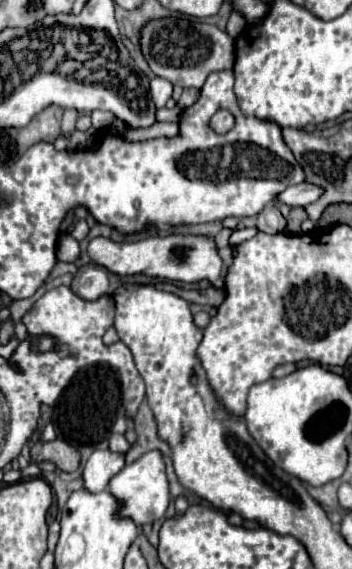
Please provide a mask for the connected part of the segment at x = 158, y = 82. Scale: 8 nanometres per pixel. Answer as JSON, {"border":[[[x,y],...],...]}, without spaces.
{"border":[[[154,77],[150,81],[150,93],[152,93],[156,107],[164,107],[166,101],[170,99],[170,95],[172,95],[172,83],[162,79],[162,77]]]}

